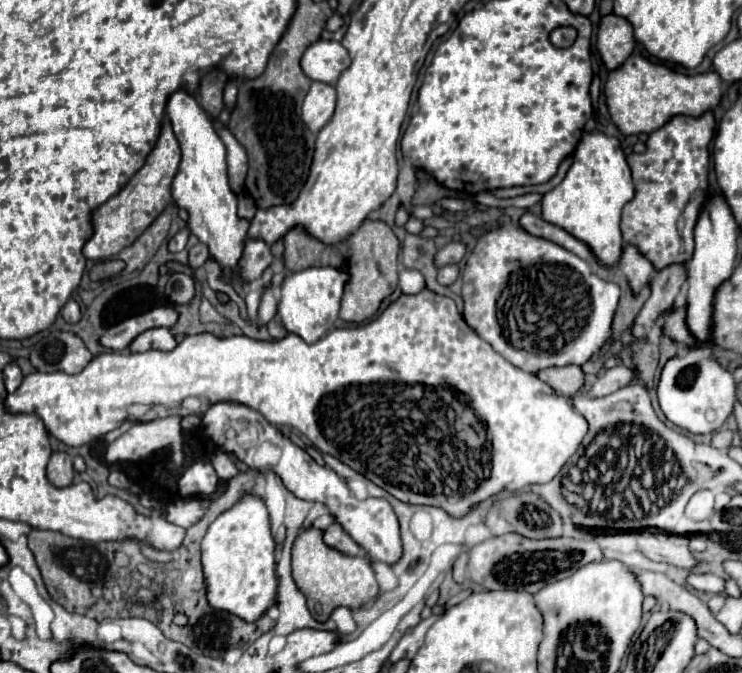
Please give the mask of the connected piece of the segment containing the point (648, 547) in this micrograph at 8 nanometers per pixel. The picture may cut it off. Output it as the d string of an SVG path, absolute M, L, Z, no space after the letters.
M641 532L639 534L639 548L641 552L655 560L655 562L665 562L677 568L691 570L699 564L699 560L693 556L689 550L689 538L687 536L677 536L677 534L649 534Z

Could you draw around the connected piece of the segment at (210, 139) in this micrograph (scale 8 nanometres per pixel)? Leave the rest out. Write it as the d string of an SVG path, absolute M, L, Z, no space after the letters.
M185 88L173 92L167 100L167 118L171 120L173 132L181 144L181 164L173 178L173 200L177 206L189 212L189 230L209 248L209 254L237 276L239 260L243 256L249 220L237 214L237 196L229 186L227 178L227 150L217 136L209 114L199 106L193 94Z

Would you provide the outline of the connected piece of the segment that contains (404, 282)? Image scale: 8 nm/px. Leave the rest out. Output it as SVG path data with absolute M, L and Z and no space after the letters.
M401 270L399 272L399 288L403 294L417 294L425 286L421 272L417 270Z

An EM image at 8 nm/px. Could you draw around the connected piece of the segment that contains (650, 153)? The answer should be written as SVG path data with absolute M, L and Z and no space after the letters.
M713 112L699 118L675 116L663 128L649 134L643 154L629 154L635 198L625 204L621 232L625 244L633 244L653 264L663 270L671 264L685 264L693 254L693 228L711 198L709 190L709 142L713 138Z

